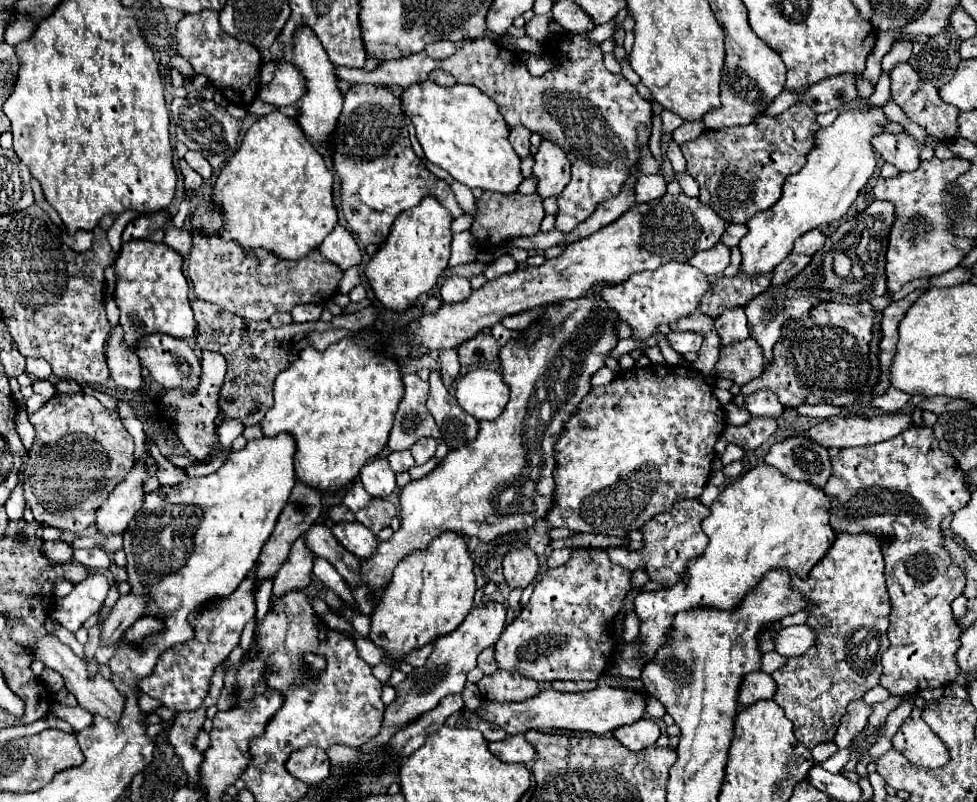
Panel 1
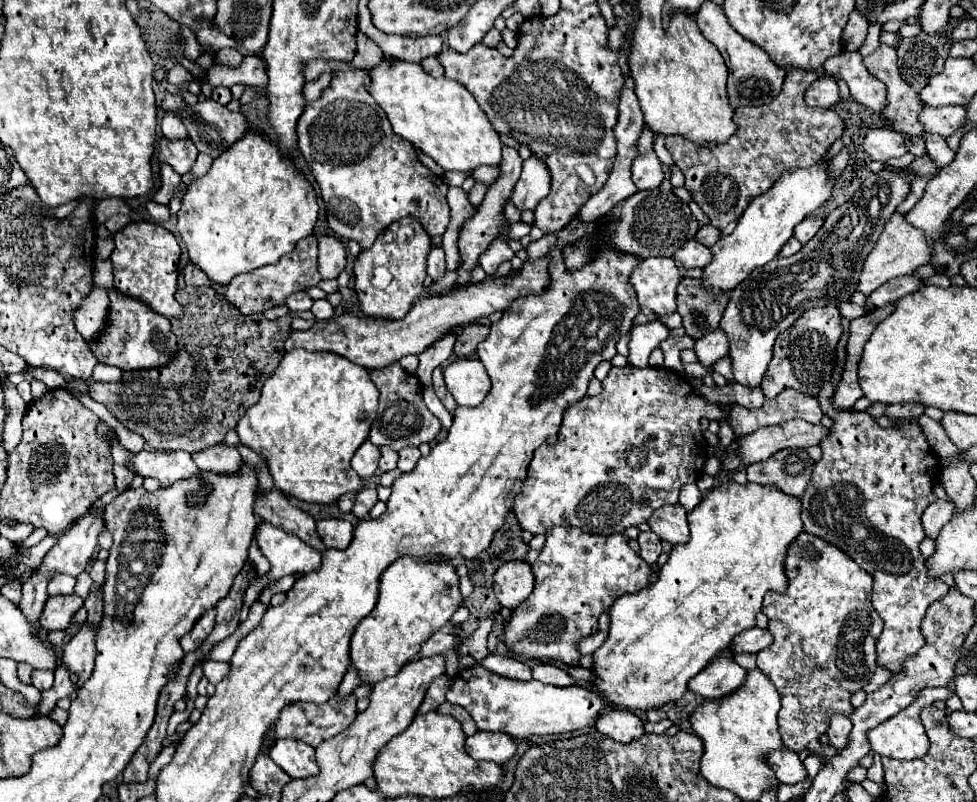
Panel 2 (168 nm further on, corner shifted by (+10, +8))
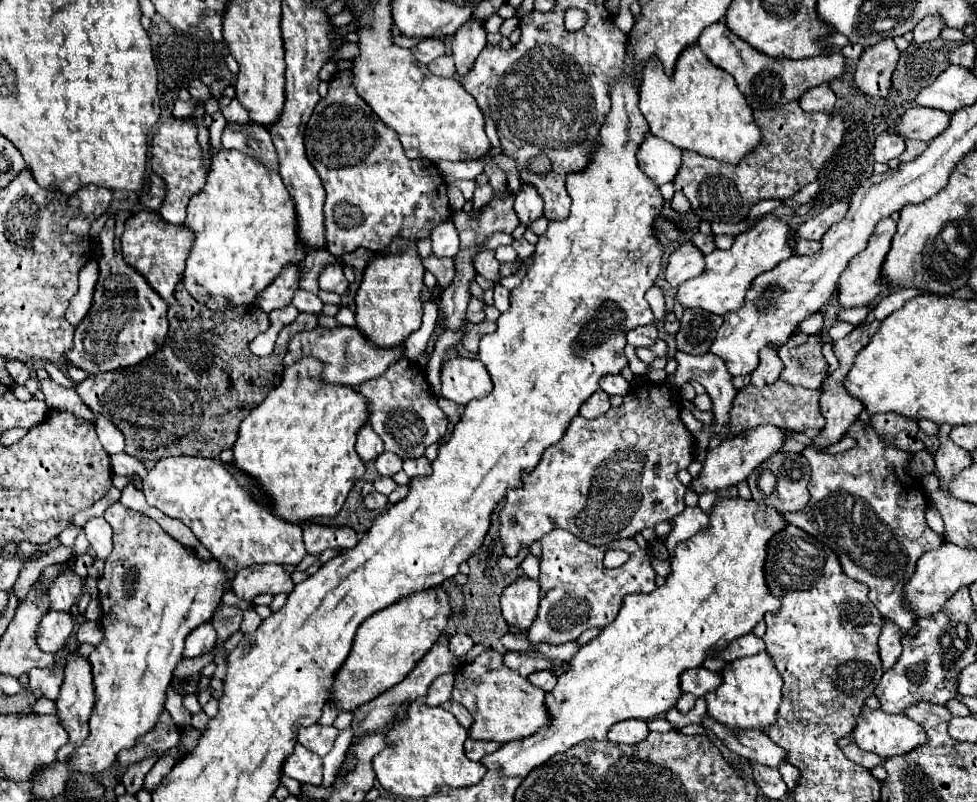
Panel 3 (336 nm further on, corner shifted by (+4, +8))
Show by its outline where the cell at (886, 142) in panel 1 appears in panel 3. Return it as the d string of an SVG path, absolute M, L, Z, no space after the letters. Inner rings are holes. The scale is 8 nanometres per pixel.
M884 131L878 135L872 155L878 163L888 163L894 157L900 157L904 151L904 139L900 139L894 131Z

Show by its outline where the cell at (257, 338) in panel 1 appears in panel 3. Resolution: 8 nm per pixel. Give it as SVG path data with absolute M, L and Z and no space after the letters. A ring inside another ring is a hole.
M178 287L176 305L168 309L170 329L164 345L136 367L90 375L76 385L80 399L92 413L108 417L124 433L124 453L142 463L160 461L174 455L196 455L216 459L238 439L242 419L272 391L282 379L282 359L288 341L300 331L318 327L318 317L300 313L298 319L278 335L276 349L268 357L256 357L248 343L268 329L268 315L256 305L232 307L224 315L200 307Z

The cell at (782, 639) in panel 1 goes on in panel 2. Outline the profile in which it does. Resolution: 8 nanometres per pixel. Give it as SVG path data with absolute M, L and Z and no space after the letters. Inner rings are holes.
M752 627L750 631L744 631L740 635L736 635L736 639L732 641L732 647L736 653L758 653L766 647L770 647L770 643L774 643L774 635L768 629L760 629L760 627Z

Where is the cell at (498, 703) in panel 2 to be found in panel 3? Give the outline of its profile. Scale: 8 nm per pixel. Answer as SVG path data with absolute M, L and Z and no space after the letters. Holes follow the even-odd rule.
M486 649L472 663L462 665L456 671L452 689L452 701L462 703L474 717L474 723L468 729L470 739L496 743L508 743L534 735L546 721L544 695L544 691L526 683L522 675L516 675L516 671L508 669L500 659L500 653L494 649Z

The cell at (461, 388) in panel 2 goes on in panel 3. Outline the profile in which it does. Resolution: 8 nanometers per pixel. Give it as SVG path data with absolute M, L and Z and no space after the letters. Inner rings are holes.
M454 357L440 371L442 397L466 405L472 399L486 397L492 391L486 367L478 359Z

